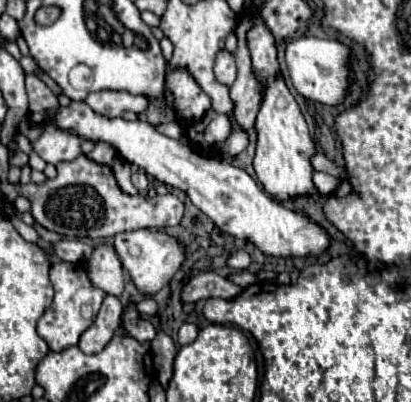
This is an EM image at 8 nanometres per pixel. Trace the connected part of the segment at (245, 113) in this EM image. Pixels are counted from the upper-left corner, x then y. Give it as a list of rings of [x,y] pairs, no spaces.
[[[243,17],[235,29],[235,35],[239,39],[239,47],[235,51],[237,61],[237,79],[231,85],[231,101],[233,101],[233,121],[243,129],[253,129],[255,113],[259,111],[259,101],[263,97],[263,87],[259,85],[259,79],[251,73],[251,59],[247,53],[245,43],[245,31],[251,27],[251,19]]]

